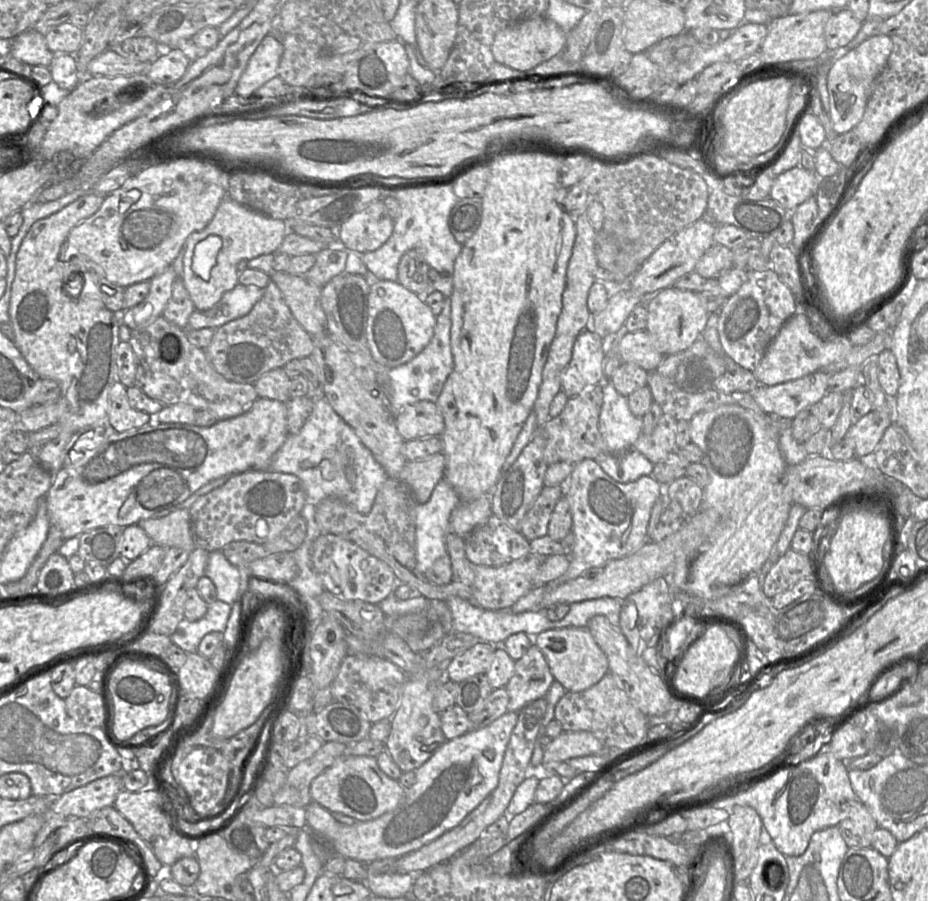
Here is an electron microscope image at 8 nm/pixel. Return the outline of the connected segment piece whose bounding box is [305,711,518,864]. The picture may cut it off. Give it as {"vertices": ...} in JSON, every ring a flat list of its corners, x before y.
{"vertices":[[506,712,480,729,447,740,418,769,416,781,392,811,353,825,340,823,331,812,311,801,306,809,306,827,325,839,336,854,363,864,399,858,416,851,459,825,497,787,504,755,518,721,517,712]]}

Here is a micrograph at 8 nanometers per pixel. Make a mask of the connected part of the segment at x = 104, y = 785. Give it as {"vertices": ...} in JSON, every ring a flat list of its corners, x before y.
{"vertices":[[121,774,96,779,85,786,50,799,50,814,88,818,104,807,113,806,122,789]]}

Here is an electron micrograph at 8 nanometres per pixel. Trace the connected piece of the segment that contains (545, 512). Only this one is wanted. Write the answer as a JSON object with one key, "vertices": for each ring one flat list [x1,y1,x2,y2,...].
{"vertices":[[544,486,521,522,520,533,532,541,548,533,548,524,555,505,564,494,564,486]]}

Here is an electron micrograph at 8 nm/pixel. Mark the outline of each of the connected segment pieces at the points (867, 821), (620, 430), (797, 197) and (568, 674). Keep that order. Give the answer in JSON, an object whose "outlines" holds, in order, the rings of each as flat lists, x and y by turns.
{"outlines":[[[859,802,851,808,846,819,838,825,849,848,869,848,878,825,868,809]],[[609,381,603,382,601,386,603,403,598,428,609,452,594,460,608,476,619,483,628,483,641,476,652,475,654,464,638,451,632,450,633,443,642,433,642,417,637,417,630,411,627,397,618,393]],[[797,166,775,177,770,198,791,213,815,196,818,180,816,172]],[[587,627,549,629,538,635,527,636,532,645,537,646,543,653,554,679,560,682,566,691,584,691,597,684,609,672,608,659]]]}

